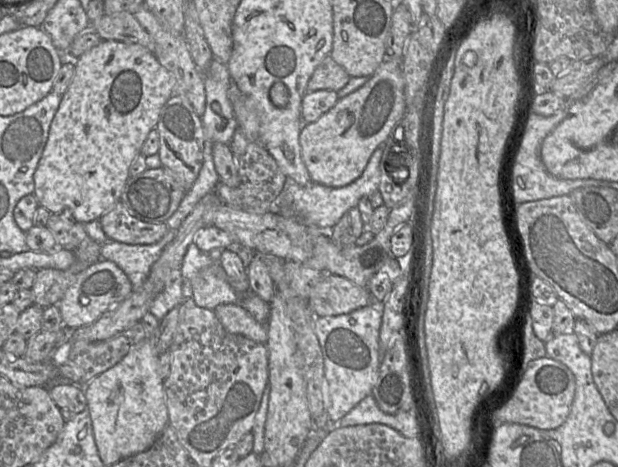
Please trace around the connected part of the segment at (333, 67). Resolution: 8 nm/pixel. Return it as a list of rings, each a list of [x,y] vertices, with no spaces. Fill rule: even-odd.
[[[326,55],[311,75],[306,91],[339,91],[347,85],[350,76],[330,55]]]

